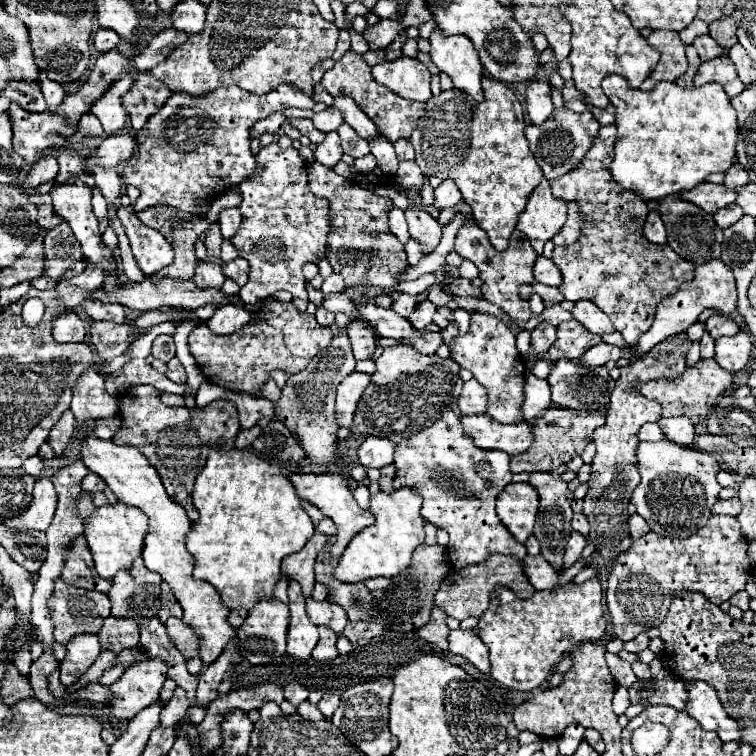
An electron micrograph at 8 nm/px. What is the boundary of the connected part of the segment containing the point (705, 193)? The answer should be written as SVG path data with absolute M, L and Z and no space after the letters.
M700 183L696 185L696 189L690 189L688 193L680 193L678 197L684 197L684 201L692 201L694 205L702 207L706 213L716 213L718 209L736 201L736 191L724 185Z

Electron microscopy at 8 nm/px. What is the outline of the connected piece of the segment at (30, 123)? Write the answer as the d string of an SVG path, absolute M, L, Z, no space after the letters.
M118 49L102 53L96 59L96 65L94 65L88 81L76 93L68 93L62 99L62 103L58 105L56 113L50 113L50 111L28 113L26 109L20 109L20 105L10 105L8 111L10 111L10 119L12 119L12 131L14 131L14 143L12 143L14 151L18 155L22 155L24 161L34 165L36 161L40 161L40 157L44 157L44 153L52 153L52 149L68 147L70 145L70 137L78 129L80 117L92 109L92 105L110 89L112 81L116 81L120 77L120 71L124 71L126 67L128 67L128 59Z

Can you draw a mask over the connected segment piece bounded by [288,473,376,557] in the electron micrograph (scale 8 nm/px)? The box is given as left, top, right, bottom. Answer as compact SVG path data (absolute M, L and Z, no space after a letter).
M298 473L298 475L290 475L288 479L296 487L298 497L302 497L302 499L310 501L312 505L316 505L324 515L328 515L336 523L338 535L336 535L336 543L330 549L332 557L340 557L344 553L344 549L348 547L348 541L356 533L360 533L360 529L366 529L368 525L374 525L374 521L376 521L374 515L370 511L364 511L364 509L358 507L356 499L352 497L348 485L346 485L346 481L340 475L336 475L336 473L334 475L332 473L324 473L324 475L302 475L302 473Z

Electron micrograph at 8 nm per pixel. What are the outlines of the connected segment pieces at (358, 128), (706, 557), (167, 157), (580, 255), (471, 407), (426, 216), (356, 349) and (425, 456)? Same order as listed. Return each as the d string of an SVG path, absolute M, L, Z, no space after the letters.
M336 97L334 107L344 113L344 121L366 141L372 141L372 137L380 137L376 125L370 121L370 117L350 99L350 97Z
M712 515L708 525L688 539L662 537L658 533L646 533L636 539L628 551L618 555L608 577L606 603L616 637L630 641L636 635L658 627L670 607L672 595L680 589L700 591L716 605L728 601L734 593L744 589L752 573L746 549L748 543L740 535L736 517L726 515Z
M236 85L220 87L216 89L216 93L212 91L208 95L172 93L162 109L152 115L136 133L136 149L126 161L126 185L140 189L140 197L132 205L134 211L142 211L152 205L168 205L198 215L198 207L204 201L214 201L220 195L228 193L232 187L248 181L248 177L252 177L252 173L256 171L254 153L250 151L252 125L284 107L312 109L314 99L306 93L300 93L300 89L296 89L294 85L278 85L278 89L270 91L268 95L252 95L244 89L238 89Z
M616 125L602 127L592 149L584 155L584 161L574 171L550 181L556 197L564 201L580 201L580 209L586 215L580 241L570 247L556 247L552 261L560 267L564 277L558 287L564 299L592 301L610 317L624 341L636 345L640 333L650 329L656 305L682 283L692 281L696 267L690 261L684 261L668 245L652 245L644 239L642 223L648 215L646 201L630 189L616 185L608 173L614 139Z
M476 379L466 381L464 387L462 387L462 393L458 397L460 411L464 415L478 415L478 413L486 411L486 403L488 403L486 389Z
M414 201L410 203L410 207L404 213L406 213L408 227L410 227L410 235L416 237L424 245L426 253L434 251L442 237L442 227L438 225L438 221L422 205L418 205Z
M350 321L346 325L346 333L350 337L352 343L352 353L356 359L370 359L374 349L376 349L376 335L372 331L368 331L360 321Z
M446 409L432 427L400 441L396 445L394 461L398 469L394 479L396 489L414 487L424 495L426 503L438 503L438 507L424 509L432 511L424 515L438 517L438 521L432 523L450 535L446 551L454 569L476 565L492 553L514 555L518 559L528 555L526 547L512 537L494 511L496 495L512 481L512 471L508 467L510 455L476 447L472 437L464 433L460 417L456 417L450 409Z

